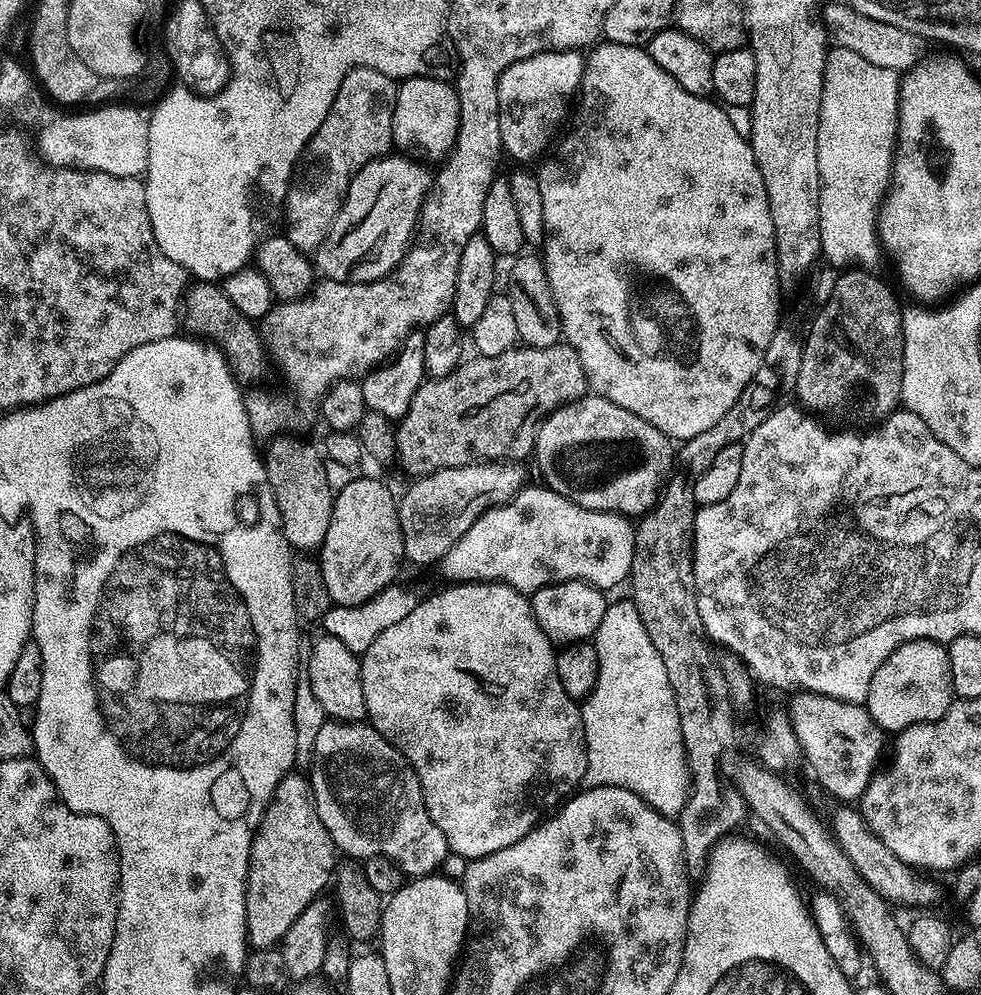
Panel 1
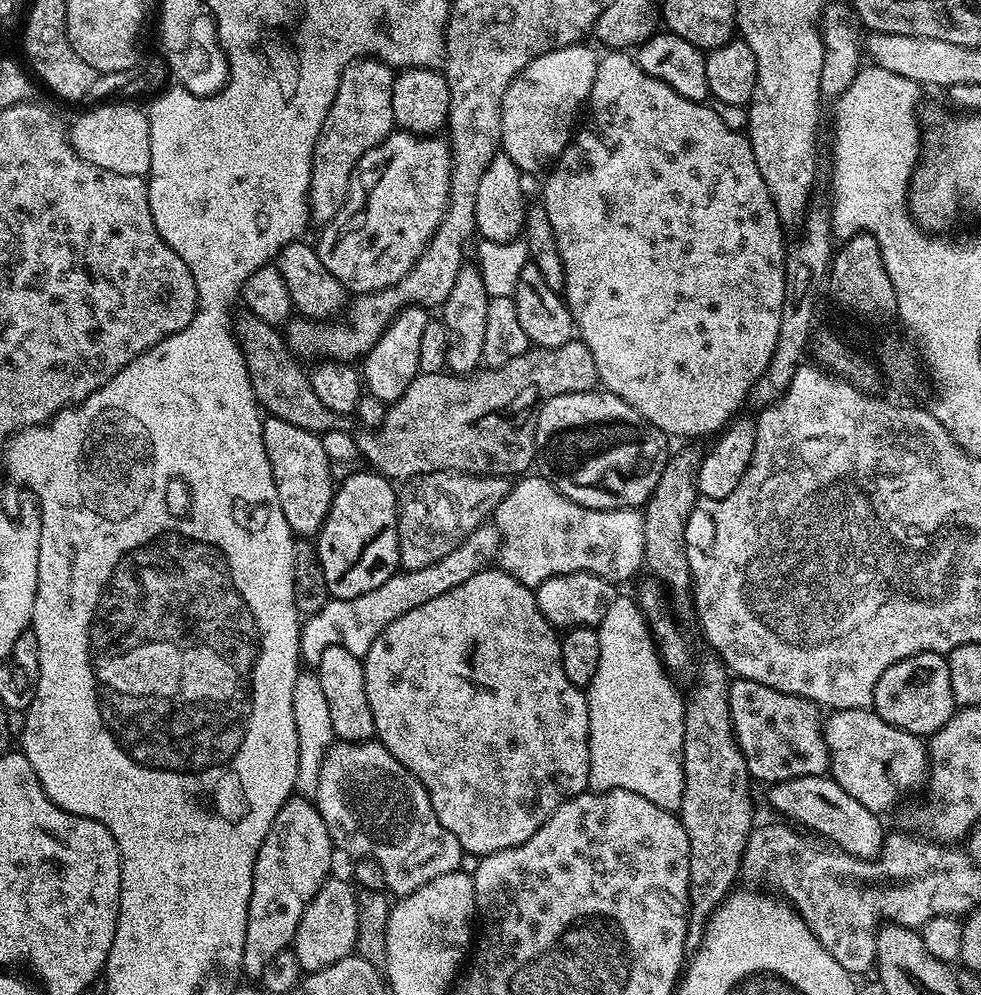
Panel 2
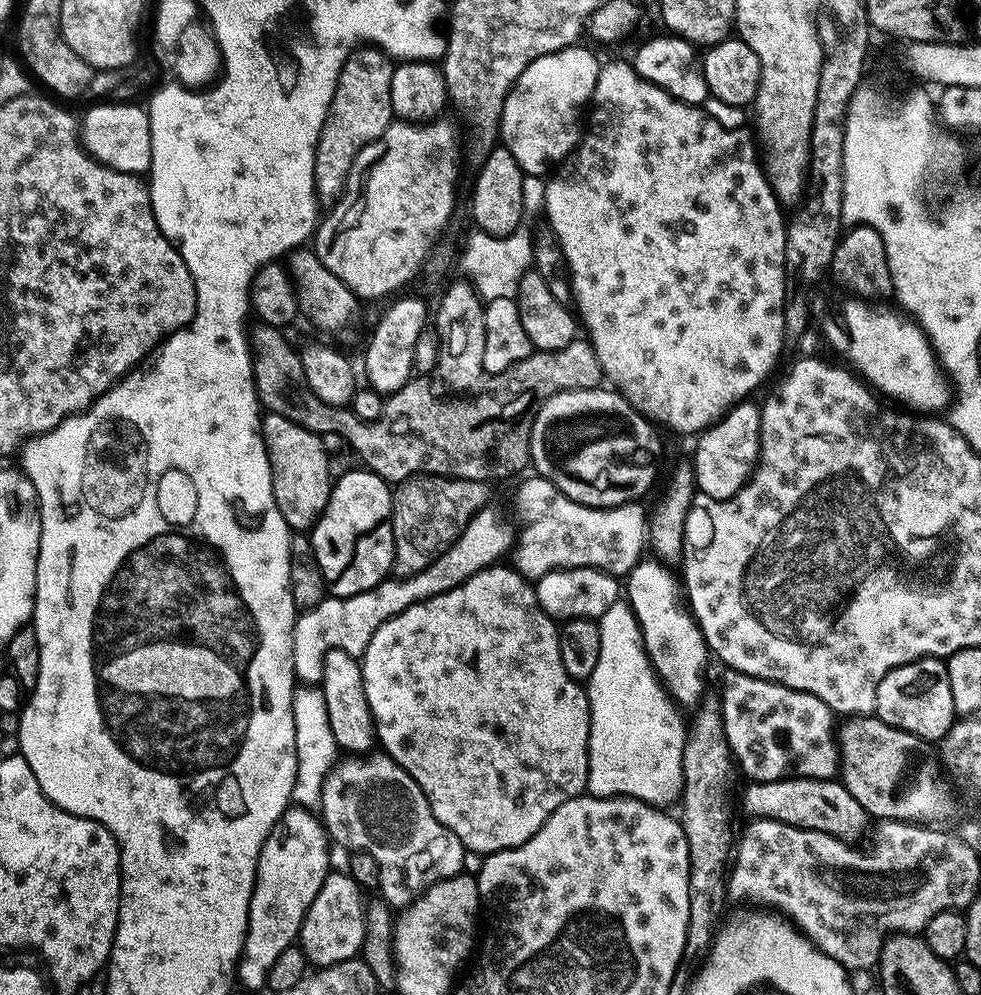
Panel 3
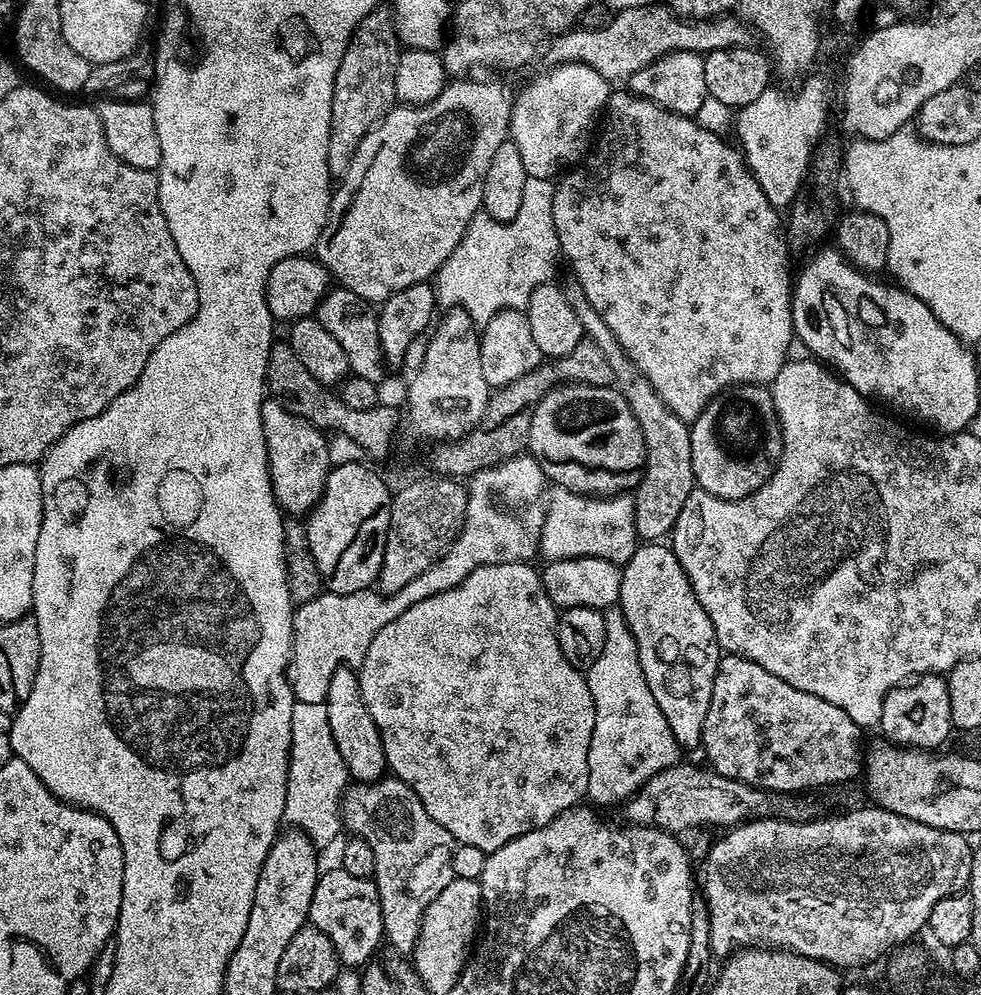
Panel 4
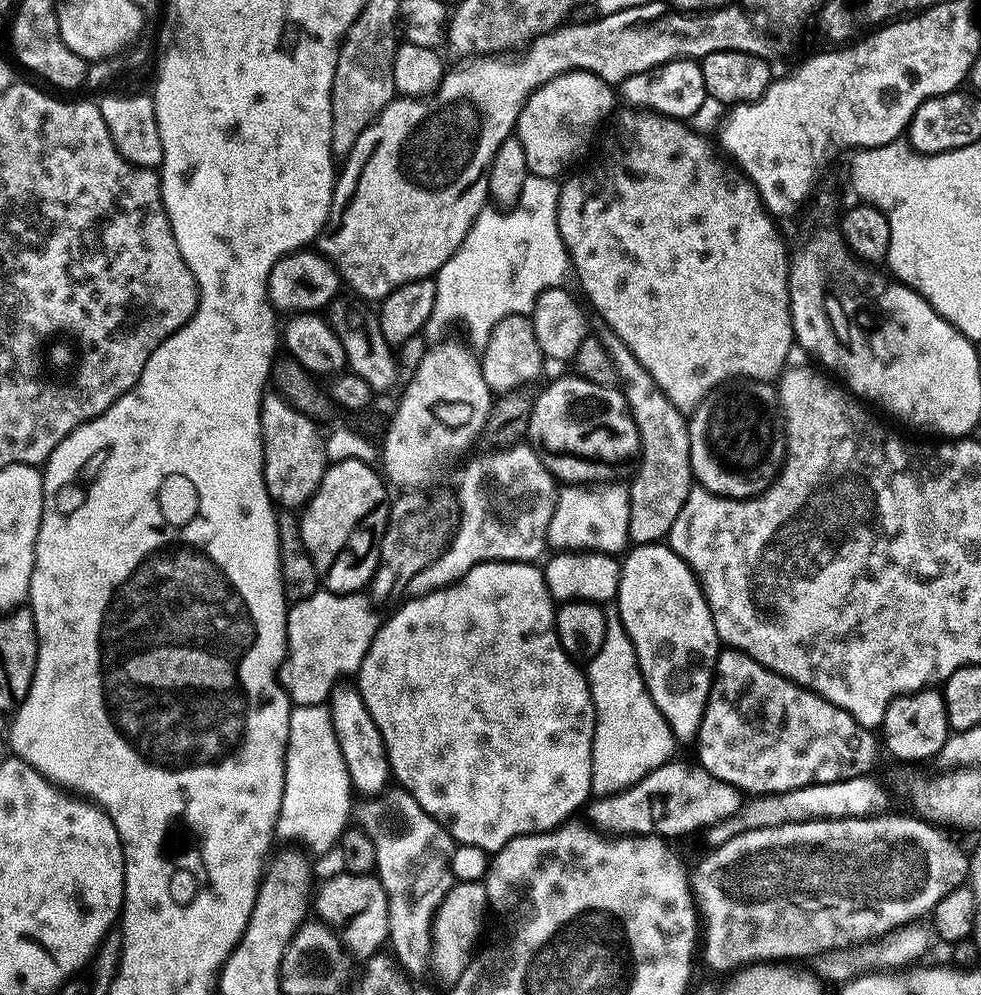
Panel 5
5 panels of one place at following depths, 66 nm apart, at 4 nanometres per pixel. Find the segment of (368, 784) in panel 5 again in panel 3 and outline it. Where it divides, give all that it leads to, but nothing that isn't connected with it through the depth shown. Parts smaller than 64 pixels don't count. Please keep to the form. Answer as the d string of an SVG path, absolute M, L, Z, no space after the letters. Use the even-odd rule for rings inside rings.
M330 650L324 655L324 678L322 687L326 698L326 710L330 714L330 730L334 730L337 749L348 754L368 754L377 747L376 723L366 702L361 661L346 654L346 650Z

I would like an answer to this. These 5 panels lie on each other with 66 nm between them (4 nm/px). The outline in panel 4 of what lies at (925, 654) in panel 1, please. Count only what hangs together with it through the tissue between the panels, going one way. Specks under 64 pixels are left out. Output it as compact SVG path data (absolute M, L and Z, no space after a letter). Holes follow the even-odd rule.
M925 674L892 689L882 702L878 728L879 731L884 731L883 739L893 744L921 750L939 749L939 744L954 732L945 677L940 674Z

